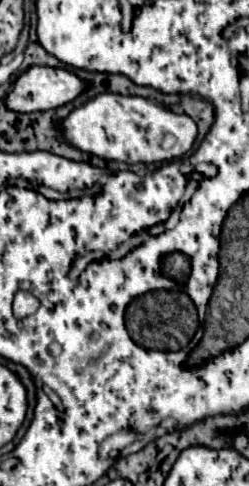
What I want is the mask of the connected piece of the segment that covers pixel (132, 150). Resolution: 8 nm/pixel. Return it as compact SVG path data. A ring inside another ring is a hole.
M99 94L89 100L81 108L73 110L65 122L65 138L73 142L73 146L81 146L87 154L97 154L101 158L137 164L137 162L163 162L171 158L179 158L191 150L197 138L197 124L189 116L179 116L163 106L153 104L151 100L140 96L121 96L121 94ZM173 134L177 142L171 148L163 148L163 136Z

